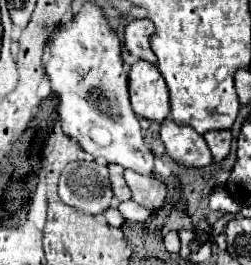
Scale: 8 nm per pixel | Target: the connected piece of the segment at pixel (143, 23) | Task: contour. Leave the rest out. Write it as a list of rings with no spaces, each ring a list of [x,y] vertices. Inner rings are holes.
[[[134,19],[128,21],[124,31],[124,45],[126,49],[136,55],[138,59],[146,59],[156,63],[156,55],[150,49],[150,35],[154,33],[154,25],[148,19]]]

